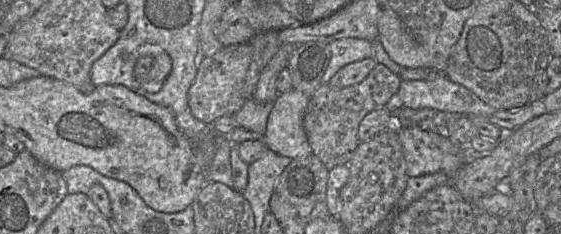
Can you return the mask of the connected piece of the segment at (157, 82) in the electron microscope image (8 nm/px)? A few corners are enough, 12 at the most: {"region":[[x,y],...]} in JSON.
{"region":[[164,51],[140,57],[134,76],[140,87],[158,92],[172,70]]}

